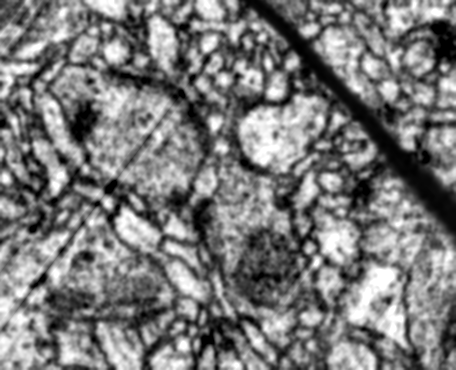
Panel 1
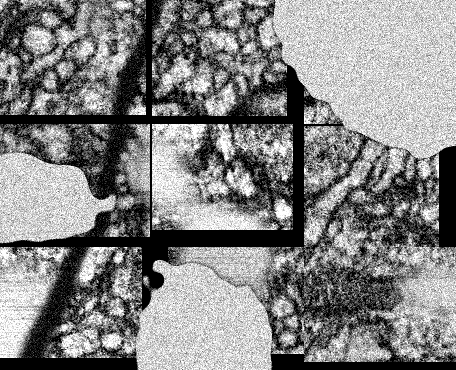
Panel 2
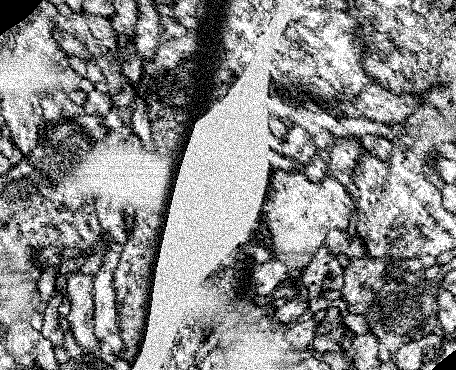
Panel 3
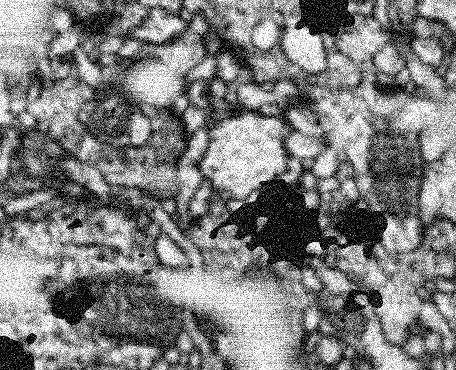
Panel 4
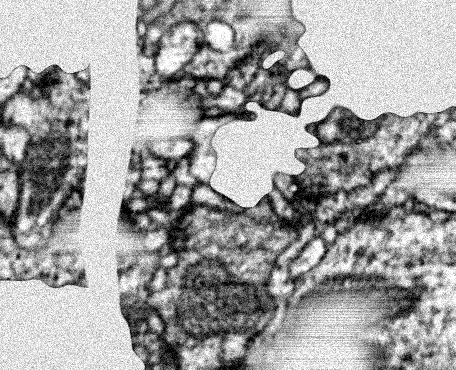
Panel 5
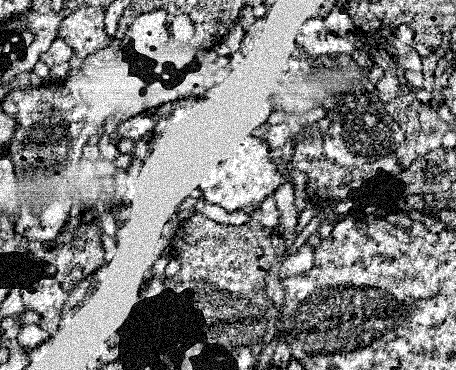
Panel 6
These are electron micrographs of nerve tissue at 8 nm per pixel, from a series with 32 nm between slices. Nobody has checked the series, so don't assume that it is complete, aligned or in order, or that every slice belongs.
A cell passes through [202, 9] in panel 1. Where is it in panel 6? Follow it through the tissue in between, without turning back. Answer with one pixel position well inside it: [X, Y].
[312, 36]

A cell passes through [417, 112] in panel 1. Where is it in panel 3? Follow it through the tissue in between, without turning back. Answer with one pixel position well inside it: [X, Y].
[405, 194]

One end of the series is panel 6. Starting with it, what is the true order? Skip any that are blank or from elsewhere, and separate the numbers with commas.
6, 4, 5, 2, 3, 1

